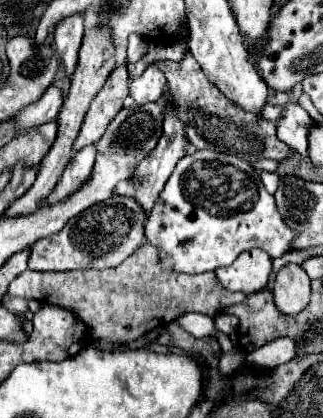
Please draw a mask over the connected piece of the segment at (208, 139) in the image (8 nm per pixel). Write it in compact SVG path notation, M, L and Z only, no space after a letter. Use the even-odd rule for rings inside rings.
M186 51L186 57L180 63L156 61L154 65L166 75L166 81L170 87L168 89L170 103L176 109L182 123L186 125L188 141L196 149L212 149L212 151L222 151L228 155L238 155L240 159L246 159L250 163L256 163L262 157L282 161L296 153L294 149L288 149L286 143L282 143L276 137L276 125L272 121L266 121L248 111L242 111L242 107L226 99L226 95L222 95L218 87L214 87L214 83L210 83L204 77L200 65L192 59L190 51ZM250 125L256 125L256 127L250 127Z

